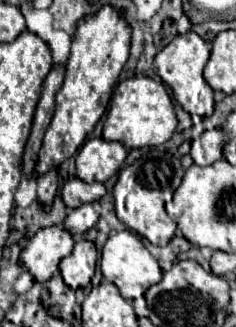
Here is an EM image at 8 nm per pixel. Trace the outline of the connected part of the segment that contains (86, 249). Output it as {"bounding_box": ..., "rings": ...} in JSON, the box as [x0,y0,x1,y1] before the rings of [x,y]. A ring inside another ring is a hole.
{"bounding_box":[60,239,96,289],"rings":[[[78,239],[74,251],[60,261],[60,273],[68,287],[80,289],[90,285],[96,267],[96,247],[92,241]]]}

